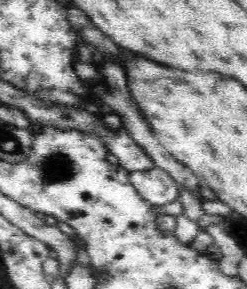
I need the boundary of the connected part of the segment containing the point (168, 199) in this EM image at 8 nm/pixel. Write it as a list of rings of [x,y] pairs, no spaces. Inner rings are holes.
[[[157,166],[147,171],[130,172],[130,181],[139,195],[151,204],[160,207],[179,200],[180,186],[166,170]]]

